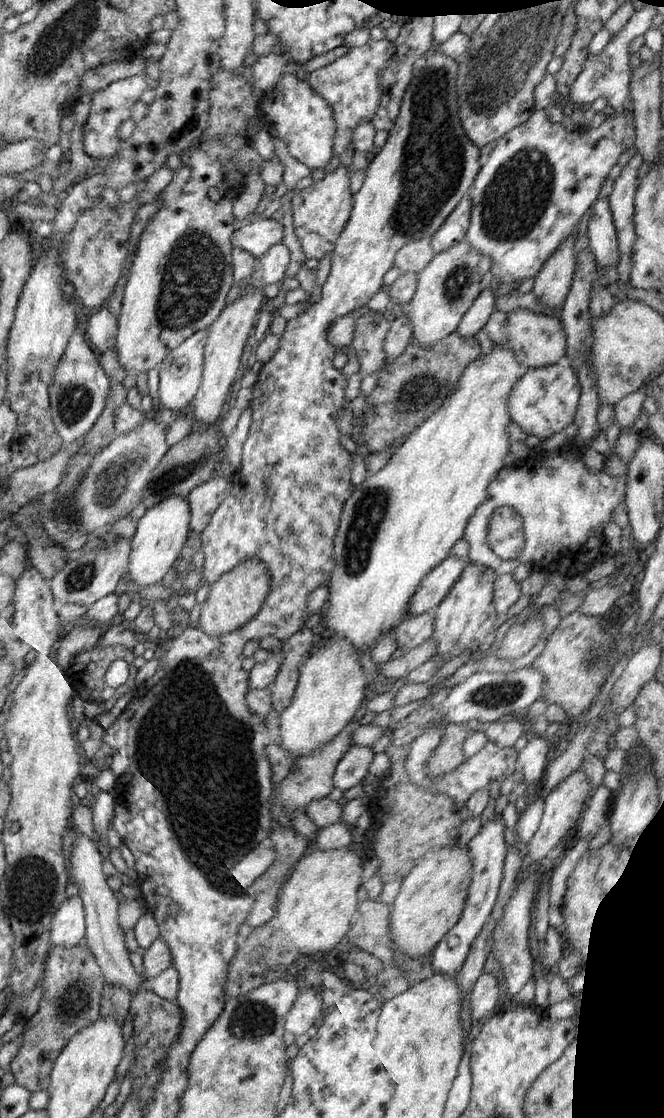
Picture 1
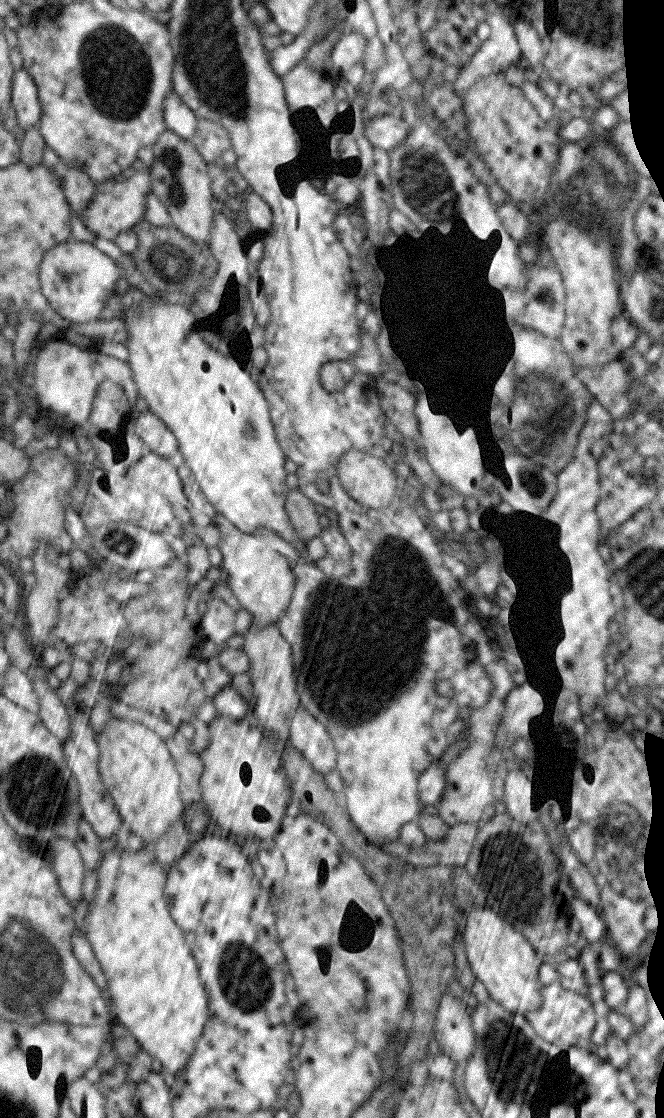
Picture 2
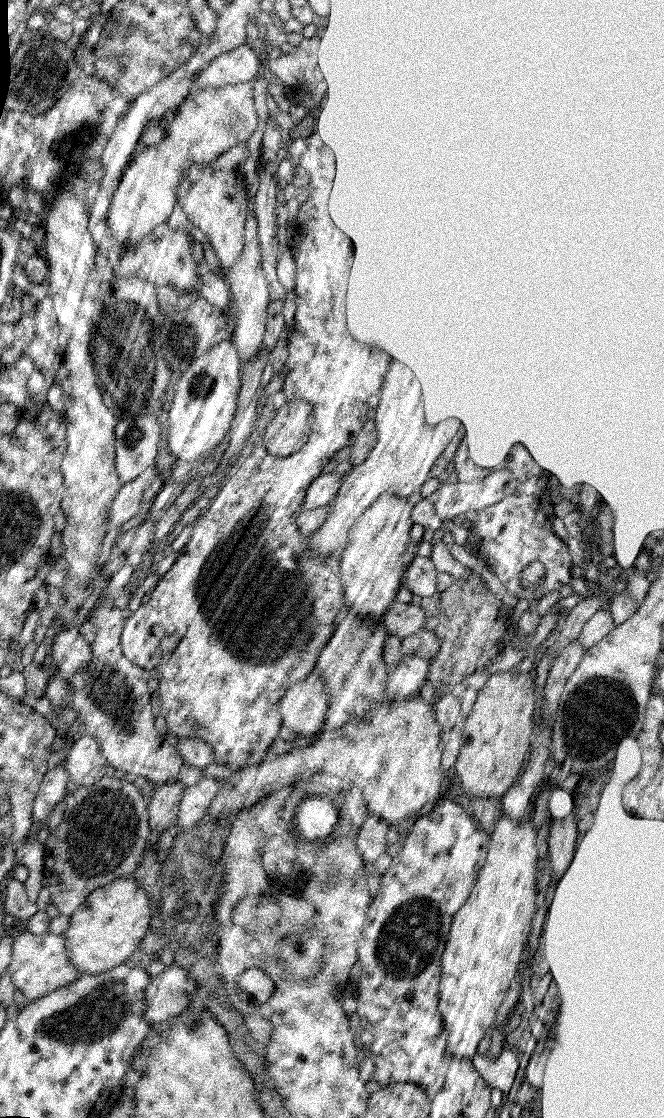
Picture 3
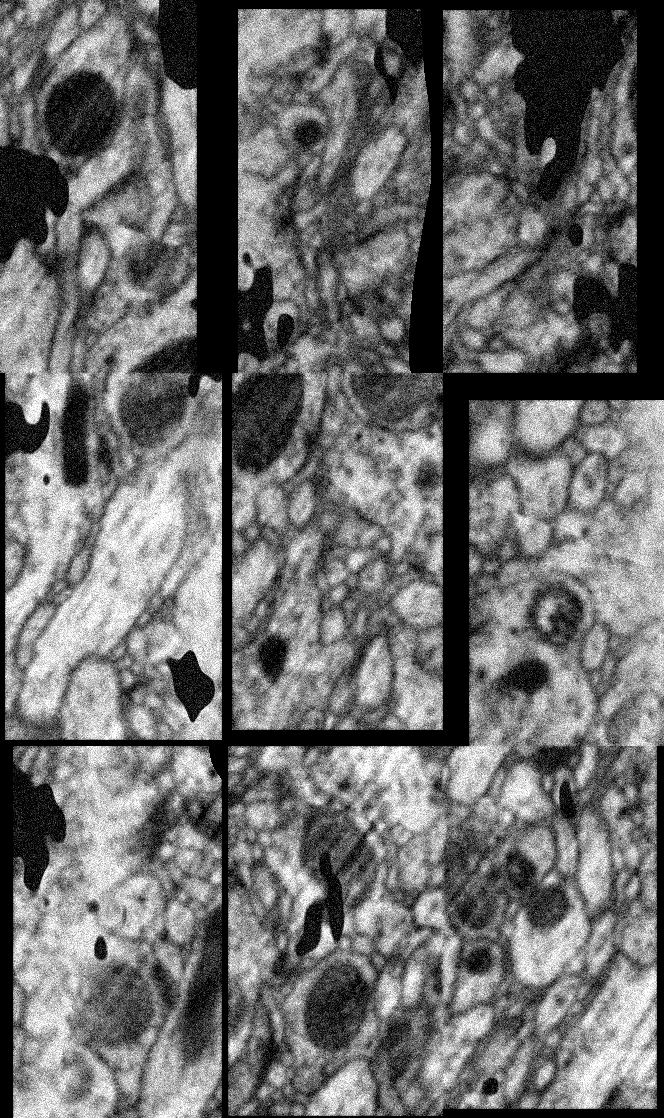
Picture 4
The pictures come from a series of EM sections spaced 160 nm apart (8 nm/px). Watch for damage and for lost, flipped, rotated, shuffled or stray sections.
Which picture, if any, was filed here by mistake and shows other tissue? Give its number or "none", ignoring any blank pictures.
none

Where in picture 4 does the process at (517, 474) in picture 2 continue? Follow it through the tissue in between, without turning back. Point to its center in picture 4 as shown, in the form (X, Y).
(481, 967)

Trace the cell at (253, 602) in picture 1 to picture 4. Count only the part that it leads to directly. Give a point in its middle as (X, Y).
(643, 940)

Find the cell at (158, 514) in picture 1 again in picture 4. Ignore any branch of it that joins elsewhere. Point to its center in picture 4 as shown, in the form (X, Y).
(551, 938)

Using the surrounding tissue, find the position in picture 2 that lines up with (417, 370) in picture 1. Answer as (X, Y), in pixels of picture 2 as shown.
(195, 248)

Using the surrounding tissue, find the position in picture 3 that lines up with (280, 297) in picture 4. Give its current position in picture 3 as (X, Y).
(536, 563)

